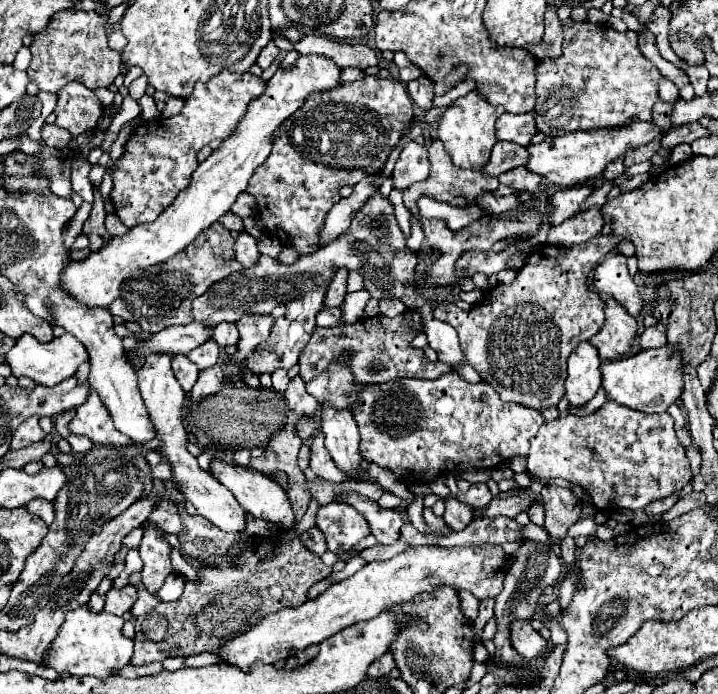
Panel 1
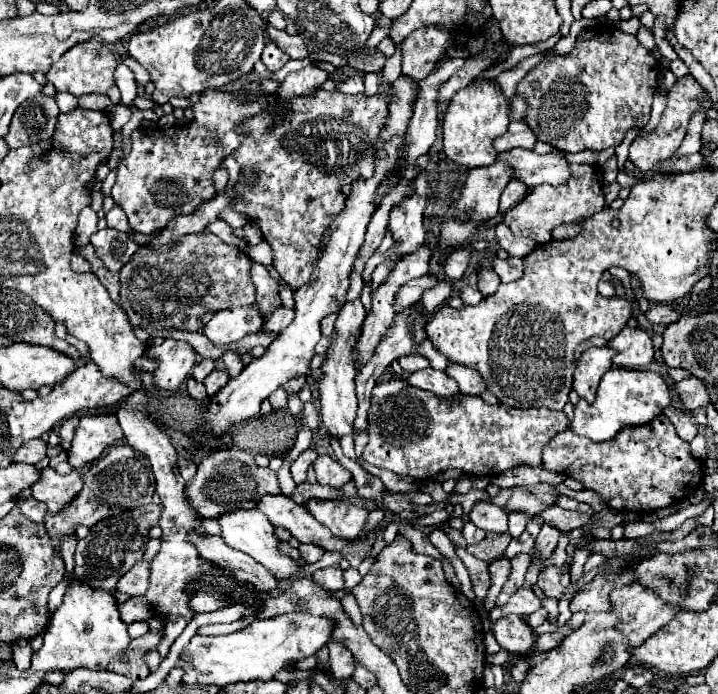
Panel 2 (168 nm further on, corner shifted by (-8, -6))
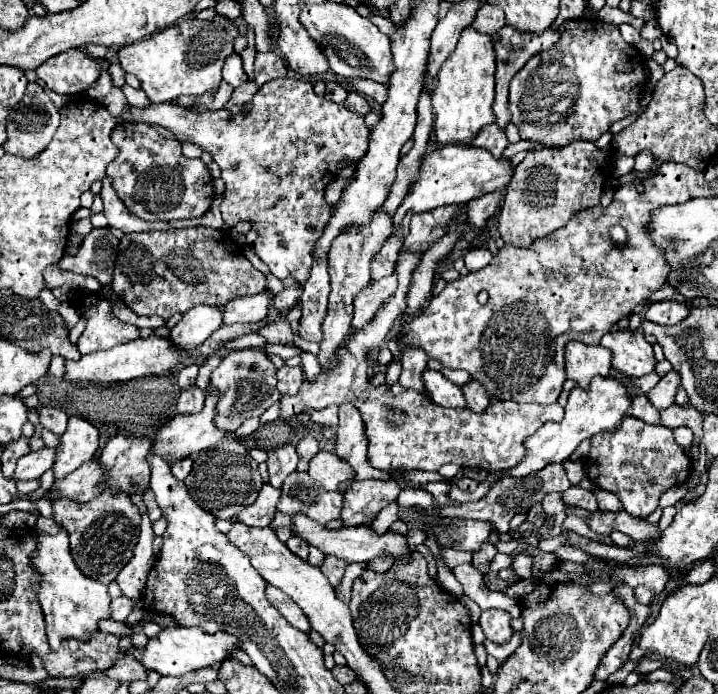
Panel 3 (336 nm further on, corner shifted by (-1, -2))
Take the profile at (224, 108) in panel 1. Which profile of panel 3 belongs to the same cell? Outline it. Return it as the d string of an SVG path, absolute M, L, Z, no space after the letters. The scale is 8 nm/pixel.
M119 122L111 140L119 148L119 154L107 166L107 176L113 180L113 188L131 214L145 222L169 222L179 218L197 218L211 208L215 190L209 168L201 158L185 158L181 142L165 140L147 124L137 122Z

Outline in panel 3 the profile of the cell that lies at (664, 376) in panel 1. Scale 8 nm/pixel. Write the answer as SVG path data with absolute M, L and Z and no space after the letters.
M613 376L593 378L589 390L573 388L569 394L567 406L565 406L563 420L561 422L547 422L533 436L529 436L525 442L525 446L529 448L527 458L523 458L515 468L511 468L505 474L521 478L521 476L539 472L541 468L545 468L549 464L567 460L583 440L589 440L591 436L601 434L605 430L609 430L609 432L619 430L621 420L625 418L625 412L631 408L631 404L633 404L633 398L631 398L629 388Z

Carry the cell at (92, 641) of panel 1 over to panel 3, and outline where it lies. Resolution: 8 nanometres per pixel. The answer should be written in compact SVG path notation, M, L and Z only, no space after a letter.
M61 532L57 536L39 534L37 544L39 546L37 546L37 554L33 554L33 566L37 566L37 570L41 570L43 574L39 604L45 614L47 638L49 638L51 650L59 650L61 642L69 638L83 640L83 642L89 640L91 634L99 630L99 622L111 616L111 610L109 610L111 598L107 594L107 586L83 576L81 570L75 566L69 554L67 532Z

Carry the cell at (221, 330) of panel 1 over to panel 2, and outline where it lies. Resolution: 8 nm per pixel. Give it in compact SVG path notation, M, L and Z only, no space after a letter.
M232 350L226 352L226 354L222 356L222 362L224 362L226 372L228 372L230 378L238 376L238 374L244 370L244 362L240 360L240 354L238 354L238 352L232 352Z

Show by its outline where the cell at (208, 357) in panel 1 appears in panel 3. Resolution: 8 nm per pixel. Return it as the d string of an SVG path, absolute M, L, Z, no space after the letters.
M187 364L187 366L179 372L179 376L177 376L177 384L179 384L181 388L193 386L193 384L195 384L195 378L197 378L197 366L195 366L195 364Z

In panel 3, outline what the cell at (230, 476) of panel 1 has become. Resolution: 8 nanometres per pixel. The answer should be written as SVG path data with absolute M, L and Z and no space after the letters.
M297 512L293 514L293 524L291 524L291 530L295 536L303 538L305 542L309 542L311 546L319 548L321 552L325 554L331 554L331 556L337 556L341 560L345 560L347 564L353 564L353 562L369 562L377 556L383 556L383 554L389 554L393 556L395 560L407 560L409 558L409 544L407 540L397 534L397 532L385 532L383 536L377 536L371 528L365 528L365 526L349 526L349 528L339 528L339 530L331 530L327 526L321 526L317 522L313 522L311 518L305 518L305 514Z

